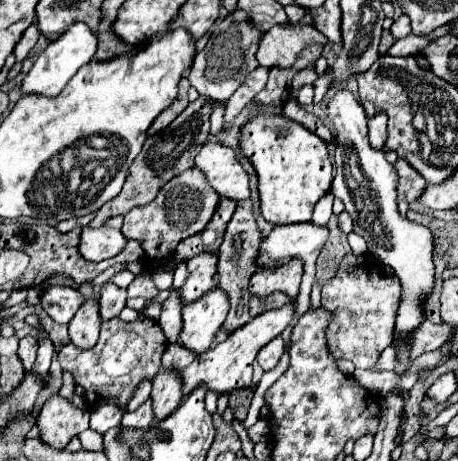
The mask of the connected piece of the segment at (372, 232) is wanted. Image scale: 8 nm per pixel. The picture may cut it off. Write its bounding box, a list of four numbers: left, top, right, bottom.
[327,87,435,337]

